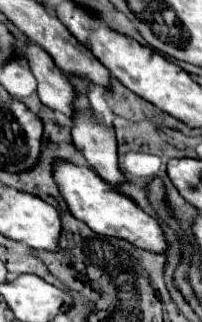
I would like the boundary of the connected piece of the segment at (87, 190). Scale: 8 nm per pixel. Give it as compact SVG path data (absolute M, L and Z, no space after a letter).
M55 161L53 181L55 181L61 197L65 199L71 215L77 217L79 221L87 223L95 233L127 239L129 243L133 243L141 249L147 249L147 251L163 253L167 249L167 241L165 241L165 235L163 235L159 223L153 217L149 217L135 201L121 195L113 185L105 183L93 169L77 167L69 161Z

